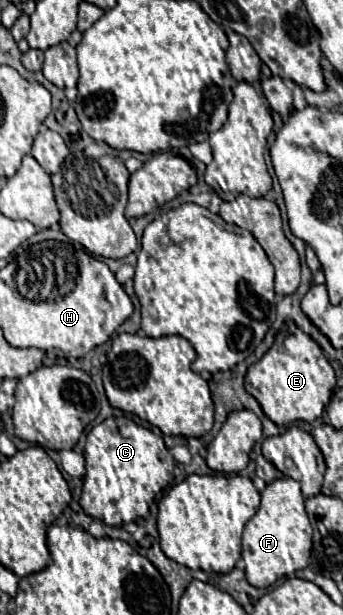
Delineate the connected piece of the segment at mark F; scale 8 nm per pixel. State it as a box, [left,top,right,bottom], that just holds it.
[243,477,313,587]

